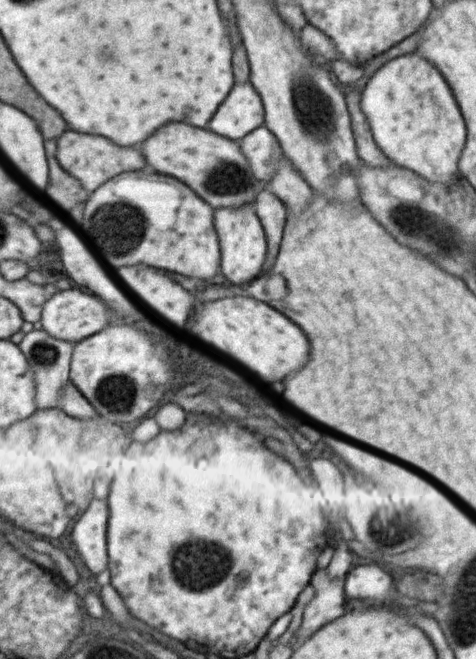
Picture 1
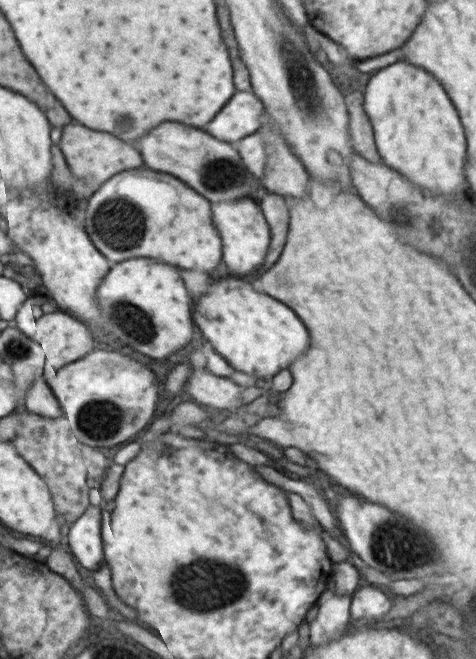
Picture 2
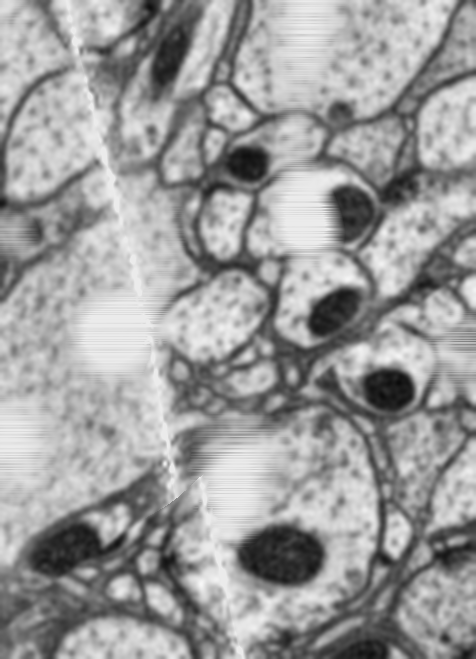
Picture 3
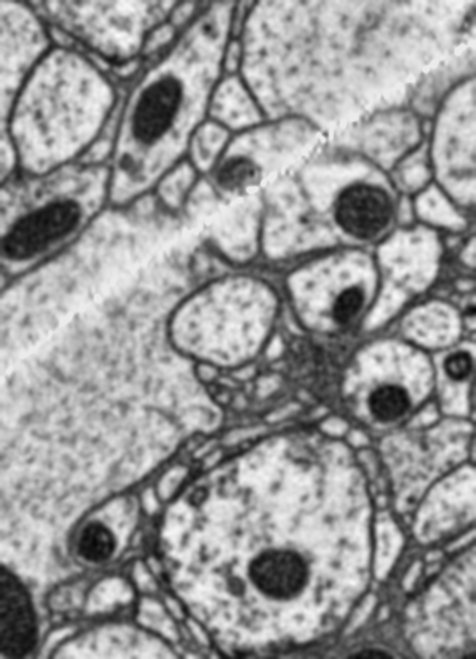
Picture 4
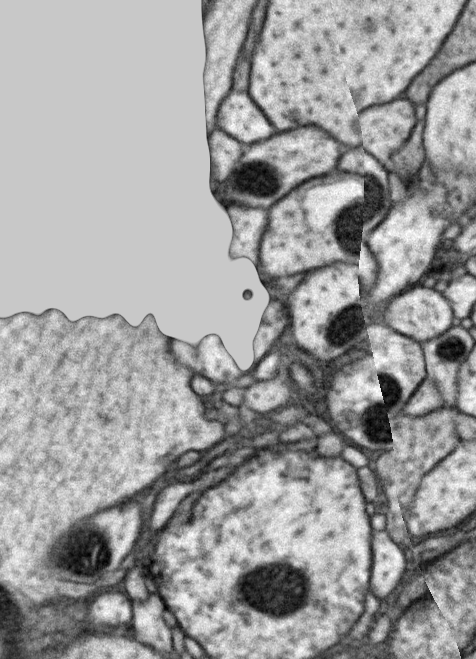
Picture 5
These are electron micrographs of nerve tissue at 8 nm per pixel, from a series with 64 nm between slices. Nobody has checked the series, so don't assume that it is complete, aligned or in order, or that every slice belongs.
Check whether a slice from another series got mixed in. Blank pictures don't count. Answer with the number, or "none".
none

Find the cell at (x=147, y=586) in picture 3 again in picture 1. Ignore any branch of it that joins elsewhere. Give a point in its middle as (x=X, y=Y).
(x=329, y=602)

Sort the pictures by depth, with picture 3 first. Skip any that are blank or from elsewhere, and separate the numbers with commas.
3, 2, 5, 1, 4

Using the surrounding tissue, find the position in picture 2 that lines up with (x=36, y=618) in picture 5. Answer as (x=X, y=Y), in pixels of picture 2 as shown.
(x=446, y=615)

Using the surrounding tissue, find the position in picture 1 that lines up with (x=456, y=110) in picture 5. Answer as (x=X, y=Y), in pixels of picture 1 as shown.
(x=12, y=145)

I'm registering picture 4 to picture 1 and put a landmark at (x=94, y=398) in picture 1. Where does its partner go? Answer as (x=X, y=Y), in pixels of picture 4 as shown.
(x=410, y=408)

